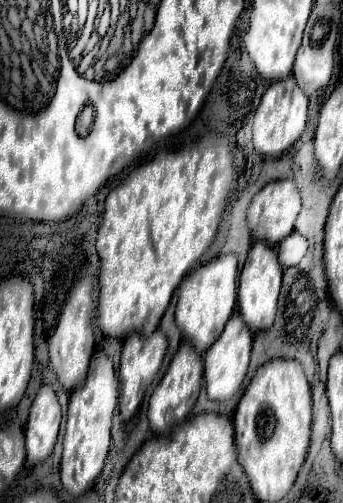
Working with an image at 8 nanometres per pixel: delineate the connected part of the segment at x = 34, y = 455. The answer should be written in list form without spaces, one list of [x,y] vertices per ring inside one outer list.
[[[44,384],[32,406],[26,424],[26,460],[28,464],[42,462],[50,456],[60,428],[60,404],[50,384]]]

